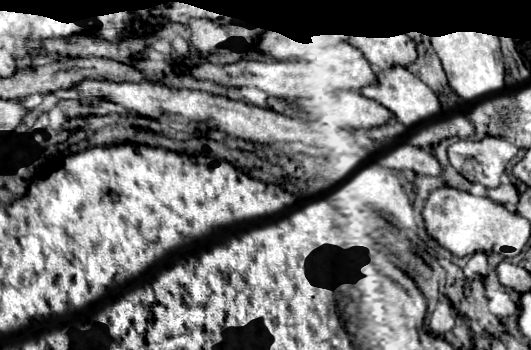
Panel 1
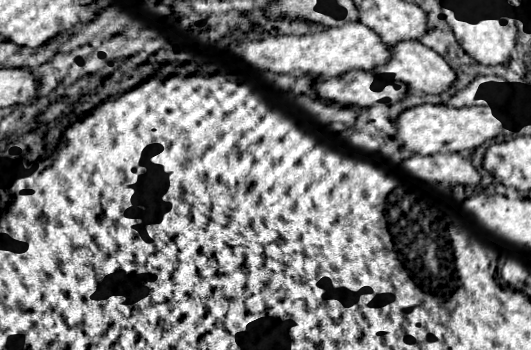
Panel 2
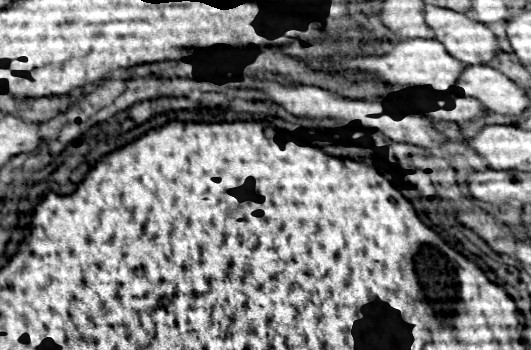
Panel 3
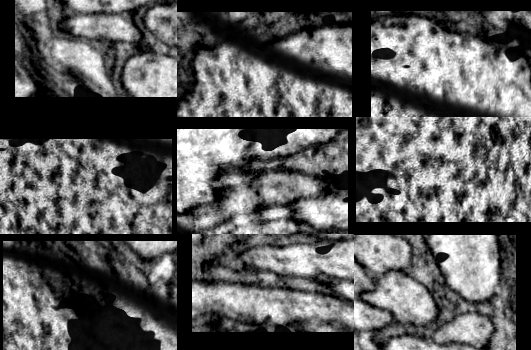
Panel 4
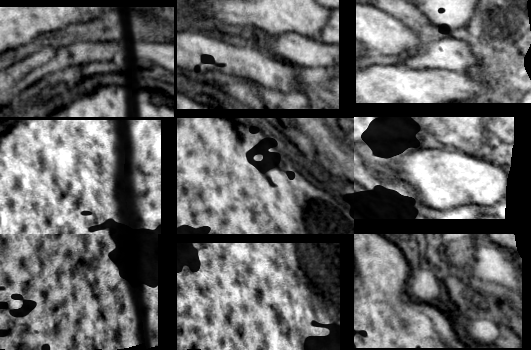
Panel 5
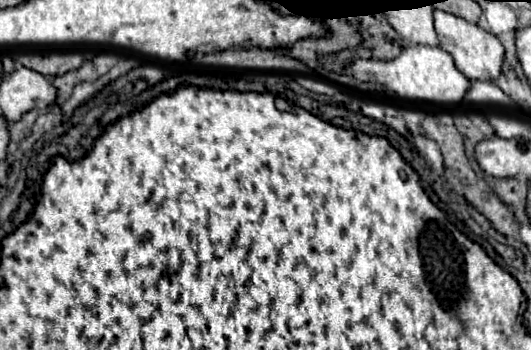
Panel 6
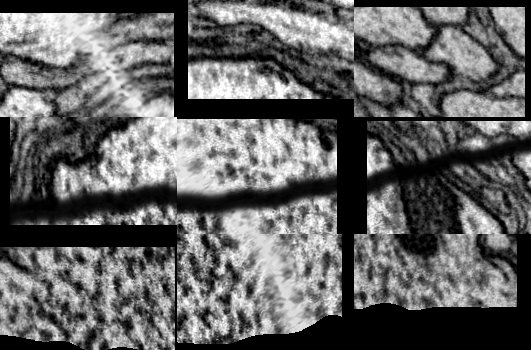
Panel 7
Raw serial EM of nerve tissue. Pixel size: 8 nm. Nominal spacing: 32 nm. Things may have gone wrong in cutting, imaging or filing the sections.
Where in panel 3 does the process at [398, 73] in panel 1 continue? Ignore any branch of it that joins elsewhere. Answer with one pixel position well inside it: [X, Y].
[499, 94]

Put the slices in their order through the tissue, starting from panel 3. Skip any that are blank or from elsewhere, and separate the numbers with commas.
3, 6, 5, 7, 2, 4, 1

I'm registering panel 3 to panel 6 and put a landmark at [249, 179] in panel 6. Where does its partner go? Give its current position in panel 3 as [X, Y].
[240, 213]

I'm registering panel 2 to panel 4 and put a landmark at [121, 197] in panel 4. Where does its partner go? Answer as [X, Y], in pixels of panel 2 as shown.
[311, 285]

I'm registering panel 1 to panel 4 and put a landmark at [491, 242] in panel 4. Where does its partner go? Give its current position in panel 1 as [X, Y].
[498, 49]

